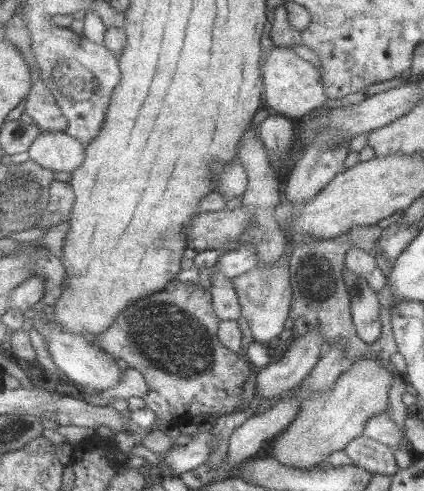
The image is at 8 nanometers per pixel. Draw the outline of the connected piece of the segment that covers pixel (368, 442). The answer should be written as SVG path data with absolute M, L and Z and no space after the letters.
M361 434L343 449L353 465L369 473L394 474L398 467L394 460L394 450Z

